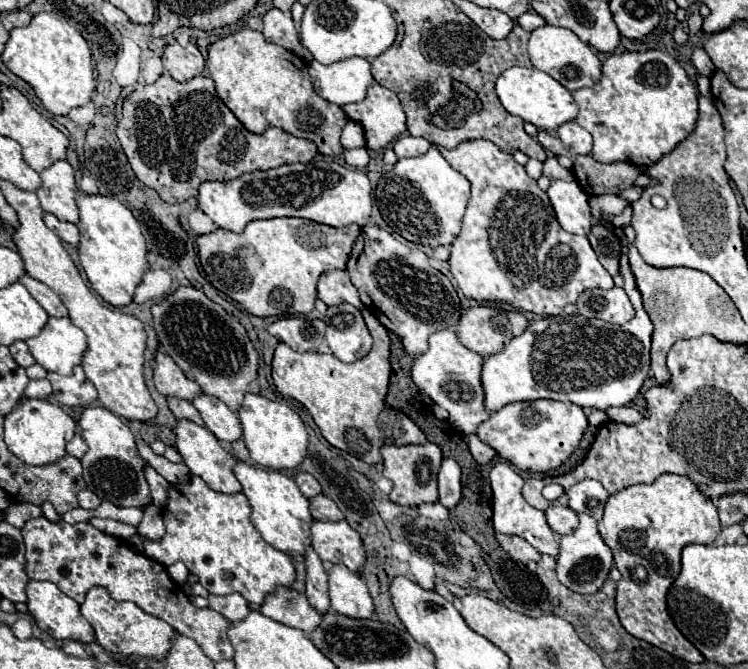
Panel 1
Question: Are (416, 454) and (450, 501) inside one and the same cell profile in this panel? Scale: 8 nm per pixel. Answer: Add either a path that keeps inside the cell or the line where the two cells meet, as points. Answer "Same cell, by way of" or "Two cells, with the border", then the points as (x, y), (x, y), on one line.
Two cells, with the border (438, 502), (439, 495), (437, 486), (437, 476), (441, 467), (441, 462), (443, 461), (444, 457)

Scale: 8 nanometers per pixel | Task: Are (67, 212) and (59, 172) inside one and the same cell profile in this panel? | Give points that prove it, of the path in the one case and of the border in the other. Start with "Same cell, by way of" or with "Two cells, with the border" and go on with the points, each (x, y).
Same cell, by way of (70, 209)

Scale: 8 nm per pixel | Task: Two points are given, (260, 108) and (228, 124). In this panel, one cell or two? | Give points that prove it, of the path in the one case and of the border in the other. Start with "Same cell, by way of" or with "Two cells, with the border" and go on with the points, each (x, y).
Two cells, with the border (210, 76), (214, 80), (218, 97), (222, 99), (226, 107), (234, 113), (248, 131), (263, 133), (268, 127), (279, 127), (293, 136), (306, 139)

